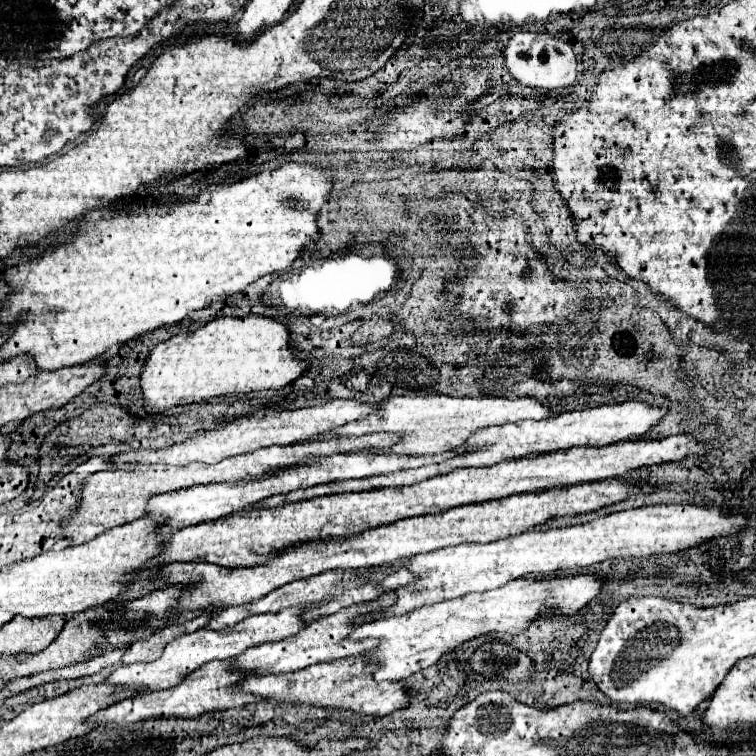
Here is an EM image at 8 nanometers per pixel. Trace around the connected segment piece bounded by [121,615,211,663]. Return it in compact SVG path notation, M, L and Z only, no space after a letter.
M199 615L199 619L191 619L187 623L181 623L181 625L173 625L173 627L165 627L163 631L155 631L155 635L151 635L151 639L145 639L145 641L139 641L139 643L133 643L121 663L137 663L137 661L155 661L159 659L159 655L163 653L163 647L177 639L177 637L183 637L183 633L193 633L201 627L205 627L209 623L211 615Z

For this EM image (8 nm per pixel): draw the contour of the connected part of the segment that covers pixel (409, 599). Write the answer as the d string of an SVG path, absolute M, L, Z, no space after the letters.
M653 505L609 513L583 525L569 525L547 531L531 529L491 543L463 543L435 549L423 555L411 555L403 559L403 567L407 567L411 575L415 575L415 579L393 591L397 599L391 607L363 613L361 621L355 621L353 625L363 625L367 621L383 617L387 619L395 615L405 615L415 607L463 597L471 591L497 589L519 577L547 575L557 569L567 571L573 567L589 567L605 559L615 559L619 555L653 555L681 551L713 537L731 535L735 529L743 527L743 515L731 517L727 513L721 513L713 505Z

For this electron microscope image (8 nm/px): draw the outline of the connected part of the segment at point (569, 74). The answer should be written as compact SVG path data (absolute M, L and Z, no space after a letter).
M515 33L505 47L505 69L519 83L531 89L565 89L575 83L577 61L569 43L555 39L547 33Z

